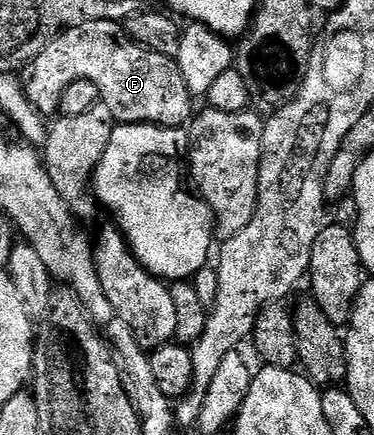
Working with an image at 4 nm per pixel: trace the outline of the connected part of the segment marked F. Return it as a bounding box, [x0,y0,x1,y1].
[24,21,192,127]

